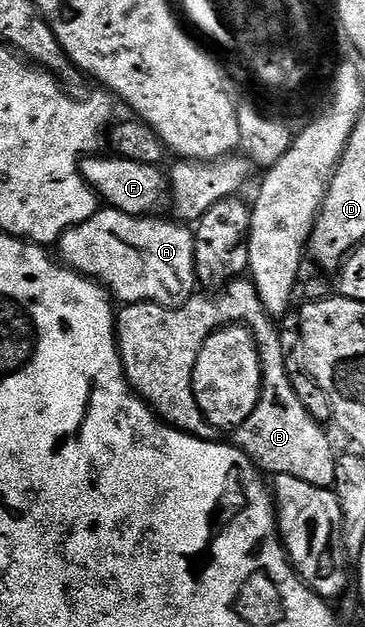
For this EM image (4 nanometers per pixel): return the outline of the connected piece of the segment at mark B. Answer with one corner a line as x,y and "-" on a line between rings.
240,279
230,282
214,296
199,296
192,296
178,309
146,301
123,305
118,310
115,338
119,340
119,354
127,382
151,406
160,421
193,437
216,440
217,432
203,417
194,397
194,367
198,353
211,333
223,326
242,323
258,338
263,361
263,392
255,413
233,433
235,448
250,455
264,474
293,475
305,479
305,483
313,483
313,487
331,489
335,484
337,453
331,450
331,441
323,430
326,428
305,411
301,399
297,399
297,391
293,391
292,370
287,369
283,341
275,330
276,322
267,314
257,295
255,284
249,279

